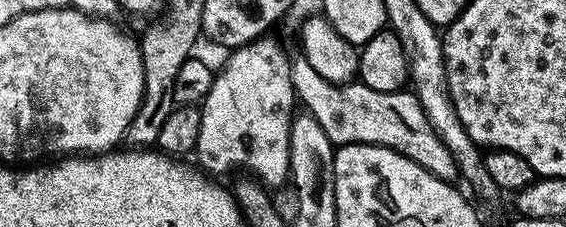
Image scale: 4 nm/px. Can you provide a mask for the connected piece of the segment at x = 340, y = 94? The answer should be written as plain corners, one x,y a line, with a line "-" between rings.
302,51
292,52
289,60
298,104
321,123
332,145
380,145
405,155
405,159
413,159
413,163
425,167
425,171
437,175
437,179
454,182
459,177
459,168
453,155
449,155
449,147
445,147
437,131
433,131
414,92
386,93
373,91
373,87
361,83
329,83
329,79
309,67
309,59
305,59

